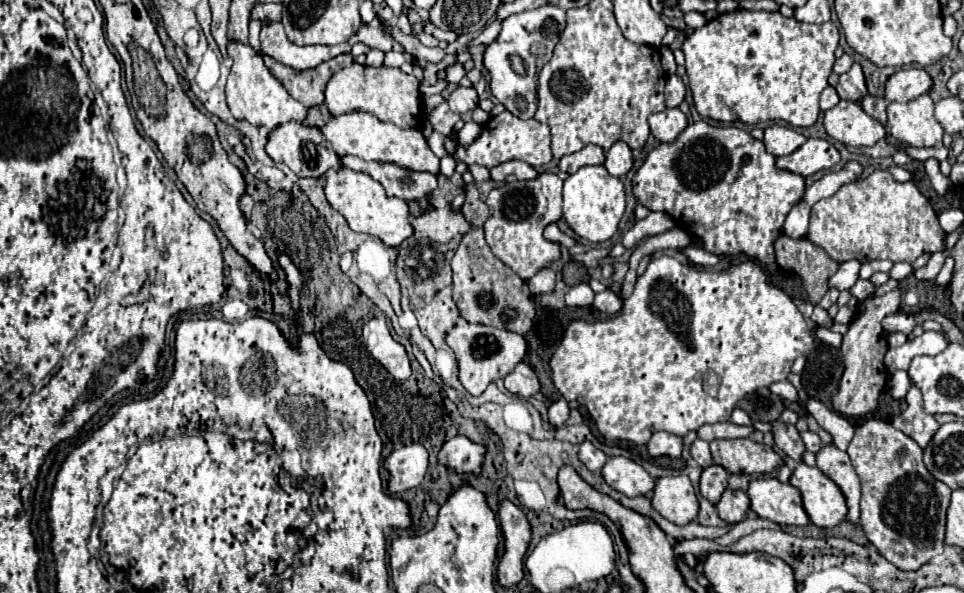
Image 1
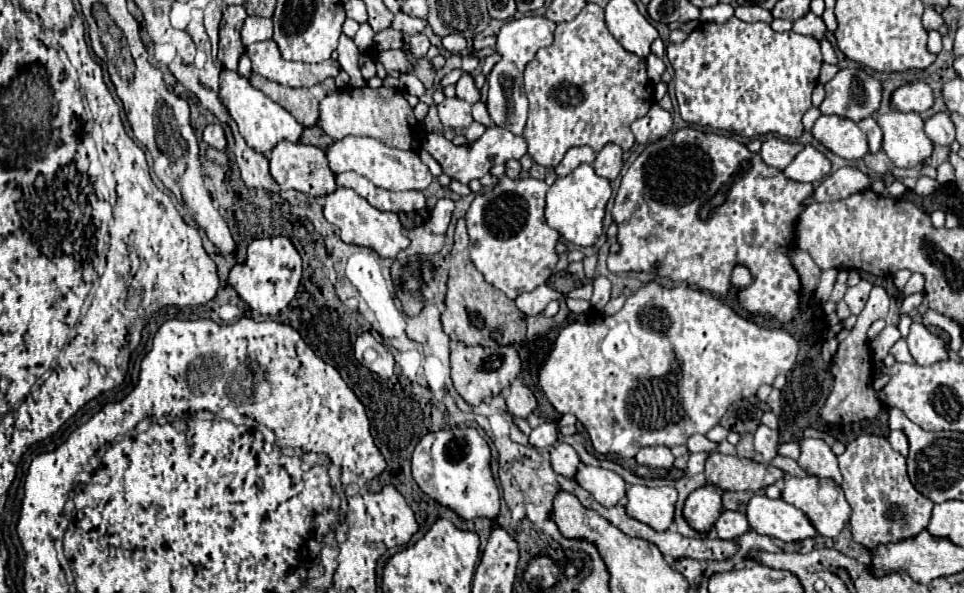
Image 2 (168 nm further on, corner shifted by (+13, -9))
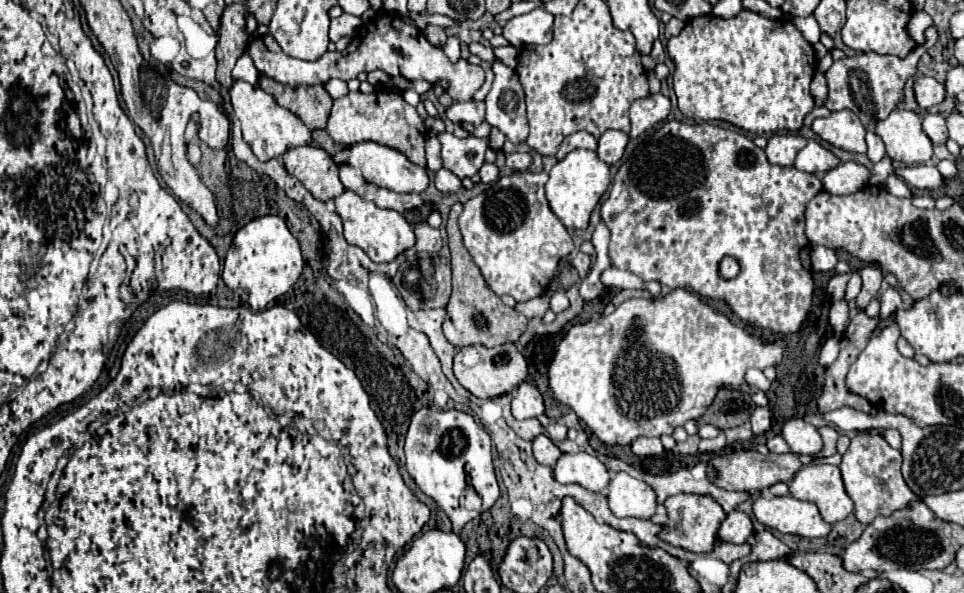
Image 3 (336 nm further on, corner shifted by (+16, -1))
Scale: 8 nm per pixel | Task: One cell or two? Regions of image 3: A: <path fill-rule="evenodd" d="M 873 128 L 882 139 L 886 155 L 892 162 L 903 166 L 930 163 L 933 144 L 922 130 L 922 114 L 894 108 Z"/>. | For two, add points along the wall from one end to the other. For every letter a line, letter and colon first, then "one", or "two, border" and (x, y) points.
A: one

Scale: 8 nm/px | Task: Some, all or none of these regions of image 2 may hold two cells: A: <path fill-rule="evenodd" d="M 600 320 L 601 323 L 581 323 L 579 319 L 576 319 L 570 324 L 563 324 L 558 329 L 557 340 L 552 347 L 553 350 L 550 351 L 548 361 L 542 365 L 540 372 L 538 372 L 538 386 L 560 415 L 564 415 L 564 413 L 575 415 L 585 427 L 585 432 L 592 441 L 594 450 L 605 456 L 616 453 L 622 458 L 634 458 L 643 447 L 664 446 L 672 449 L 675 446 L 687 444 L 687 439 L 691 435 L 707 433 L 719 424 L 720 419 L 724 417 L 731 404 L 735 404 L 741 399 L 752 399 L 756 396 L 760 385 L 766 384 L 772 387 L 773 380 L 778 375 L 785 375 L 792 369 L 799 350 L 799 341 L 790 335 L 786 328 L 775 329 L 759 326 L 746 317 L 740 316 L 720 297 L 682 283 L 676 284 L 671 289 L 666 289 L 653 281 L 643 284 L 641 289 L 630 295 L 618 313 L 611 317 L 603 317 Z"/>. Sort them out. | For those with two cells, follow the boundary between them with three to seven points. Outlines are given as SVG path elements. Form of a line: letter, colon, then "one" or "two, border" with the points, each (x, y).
A: one

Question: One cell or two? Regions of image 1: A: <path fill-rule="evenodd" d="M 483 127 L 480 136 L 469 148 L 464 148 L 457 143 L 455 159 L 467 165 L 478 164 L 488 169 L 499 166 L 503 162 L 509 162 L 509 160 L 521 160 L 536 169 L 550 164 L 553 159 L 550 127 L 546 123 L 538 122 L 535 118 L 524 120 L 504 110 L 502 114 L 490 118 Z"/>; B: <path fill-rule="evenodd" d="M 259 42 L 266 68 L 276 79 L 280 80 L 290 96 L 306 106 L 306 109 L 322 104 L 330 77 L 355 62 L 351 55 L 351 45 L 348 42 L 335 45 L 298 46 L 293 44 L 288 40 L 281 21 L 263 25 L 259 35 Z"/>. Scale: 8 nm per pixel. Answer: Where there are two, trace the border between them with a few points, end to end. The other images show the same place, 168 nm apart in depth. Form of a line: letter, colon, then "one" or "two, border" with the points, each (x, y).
A: one
B: two, border (350, 53), (339, 53), (306, 69), (295, 69), (270, 55), (263, 55)

